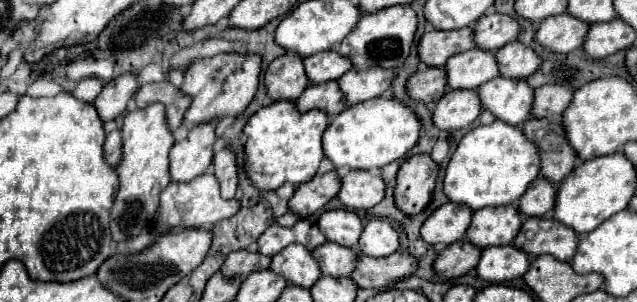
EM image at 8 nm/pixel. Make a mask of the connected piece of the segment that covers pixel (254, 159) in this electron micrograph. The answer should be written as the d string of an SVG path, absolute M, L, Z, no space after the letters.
M286 100L260 108L244 126L244 170L250 182L260 190L276 190L286 182L294 186L308 182L324 158L322 134L326 124L328 120L322 110L300 114L294 102Z

